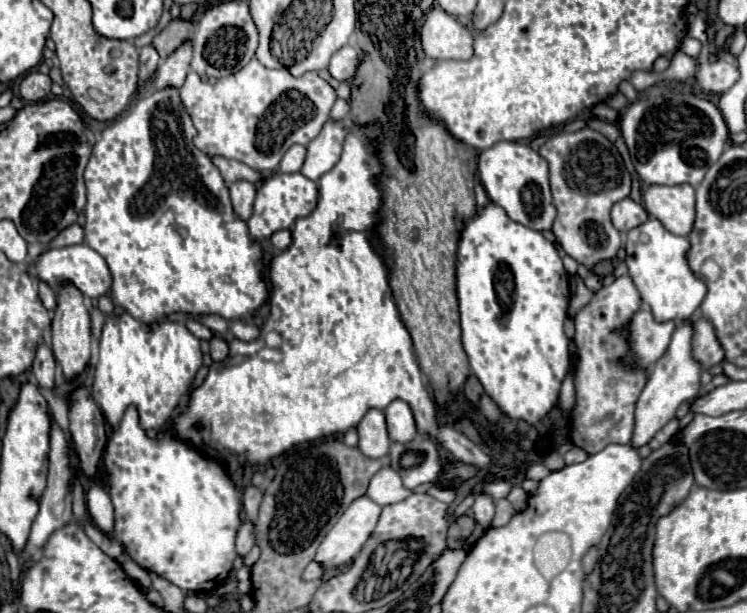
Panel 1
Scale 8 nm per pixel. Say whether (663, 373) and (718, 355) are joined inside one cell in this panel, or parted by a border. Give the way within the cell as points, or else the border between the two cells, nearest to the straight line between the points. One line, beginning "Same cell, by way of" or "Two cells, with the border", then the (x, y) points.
Two cells, with the border (693, 318), (693, 355), (695, 356), (695, 359), (697, 359), (697, 361), (699, 361), (699, 363), (701, 363), (701, 365), (705, 369)

